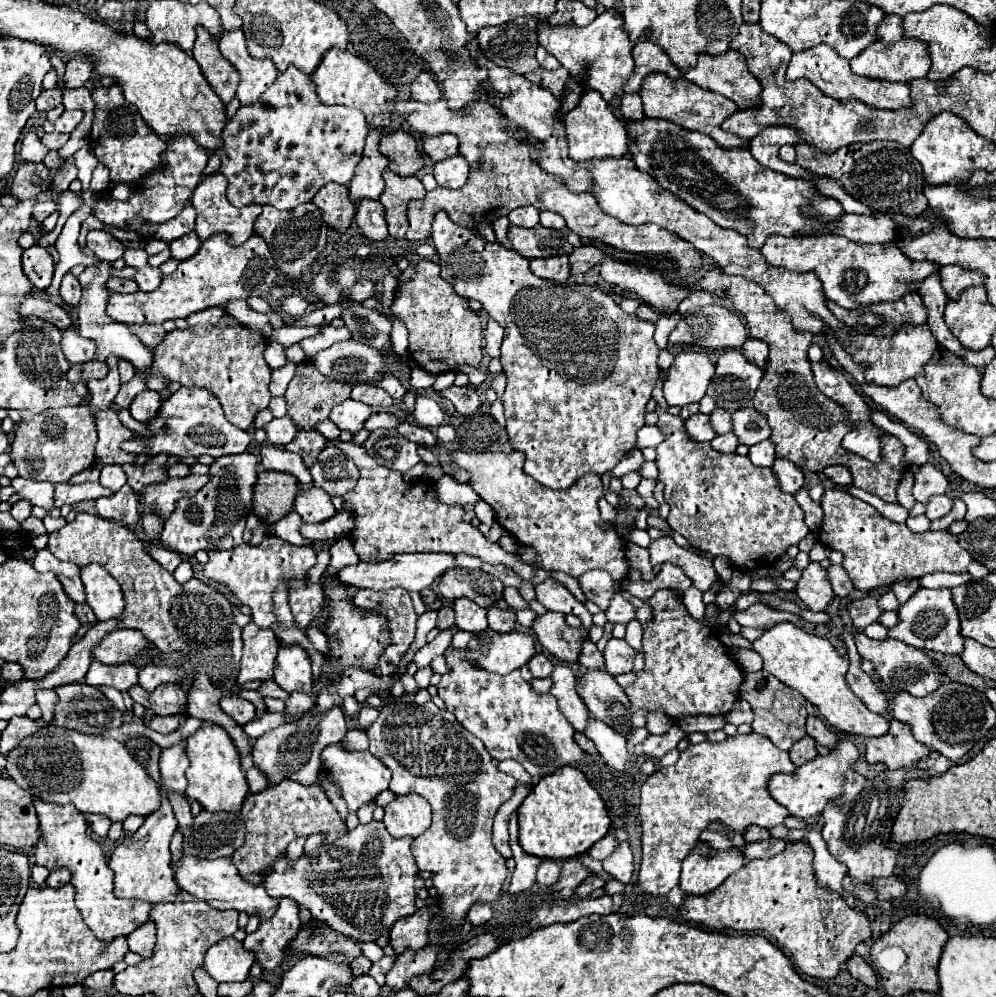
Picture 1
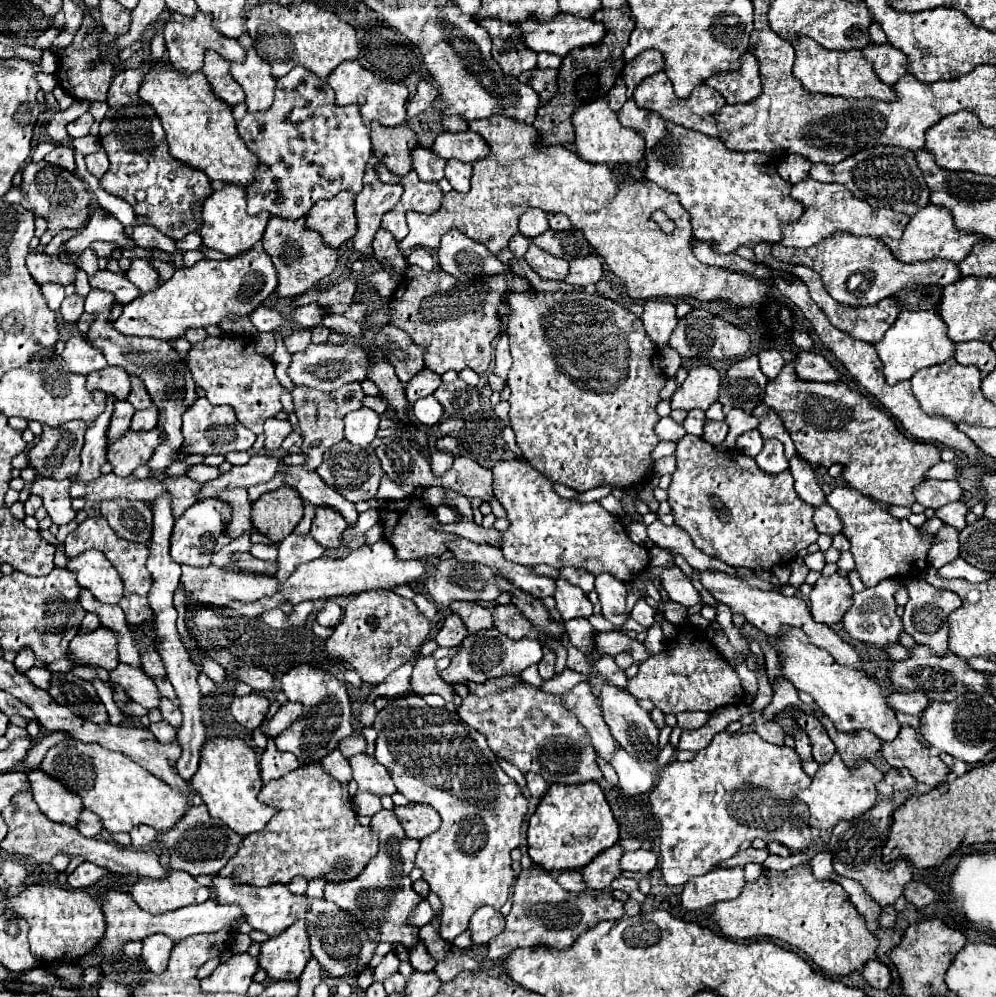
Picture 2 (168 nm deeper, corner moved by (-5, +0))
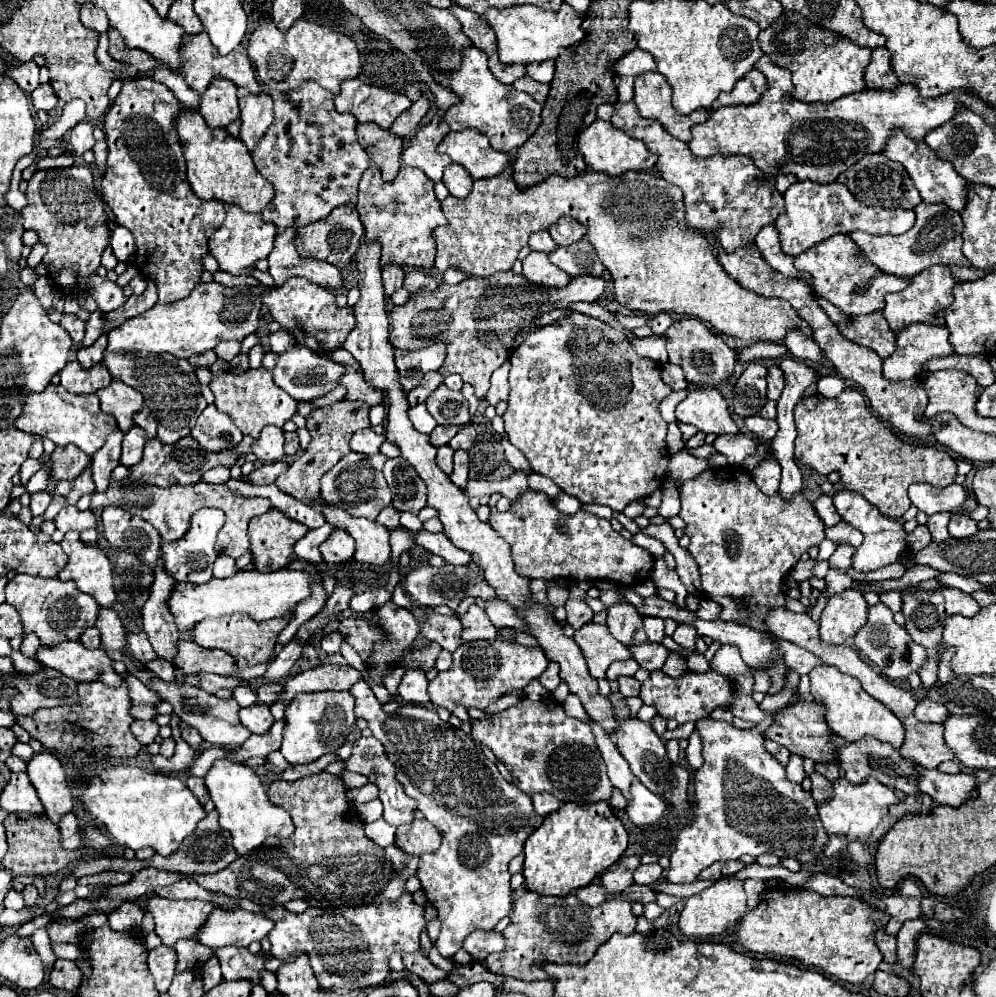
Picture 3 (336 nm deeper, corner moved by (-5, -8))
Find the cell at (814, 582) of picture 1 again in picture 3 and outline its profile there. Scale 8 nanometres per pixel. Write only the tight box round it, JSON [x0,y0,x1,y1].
[819,589,867,643]

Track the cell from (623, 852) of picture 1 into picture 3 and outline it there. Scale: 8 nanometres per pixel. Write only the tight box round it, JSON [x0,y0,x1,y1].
[635,863,663,885]

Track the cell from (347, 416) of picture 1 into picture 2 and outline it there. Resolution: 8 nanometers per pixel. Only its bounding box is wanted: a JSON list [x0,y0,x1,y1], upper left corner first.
[345,407,379,447]

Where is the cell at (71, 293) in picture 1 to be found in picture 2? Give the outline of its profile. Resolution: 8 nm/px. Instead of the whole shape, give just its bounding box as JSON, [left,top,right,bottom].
[61,293,83,323]

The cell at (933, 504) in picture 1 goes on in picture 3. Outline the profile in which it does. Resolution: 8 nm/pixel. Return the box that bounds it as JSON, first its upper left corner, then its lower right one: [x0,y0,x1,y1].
[949,513,977,539]

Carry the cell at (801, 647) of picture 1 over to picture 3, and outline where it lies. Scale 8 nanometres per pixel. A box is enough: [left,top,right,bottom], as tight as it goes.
[809,665,905,749]

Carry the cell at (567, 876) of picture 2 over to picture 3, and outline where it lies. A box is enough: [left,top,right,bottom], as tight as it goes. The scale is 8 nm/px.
[575,883,609,907]

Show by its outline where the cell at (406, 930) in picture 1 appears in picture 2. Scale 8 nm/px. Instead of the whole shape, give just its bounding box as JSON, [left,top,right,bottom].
[409,939,435,971]

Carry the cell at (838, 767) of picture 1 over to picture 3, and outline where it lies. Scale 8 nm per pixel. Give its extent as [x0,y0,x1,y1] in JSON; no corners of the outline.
[819,779,899,859]

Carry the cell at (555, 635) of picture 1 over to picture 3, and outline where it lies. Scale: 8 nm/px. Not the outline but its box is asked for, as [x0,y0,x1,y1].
[629,643,669,671]

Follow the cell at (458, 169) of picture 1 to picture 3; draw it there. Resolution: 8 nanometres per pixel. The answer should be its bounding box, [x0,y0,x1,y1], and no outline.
[443,163,473,199]

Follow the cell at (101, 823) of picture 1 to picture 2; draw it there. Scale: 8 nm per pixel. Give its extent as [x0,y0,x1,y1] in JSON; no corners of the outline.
[77,811,103,837]

